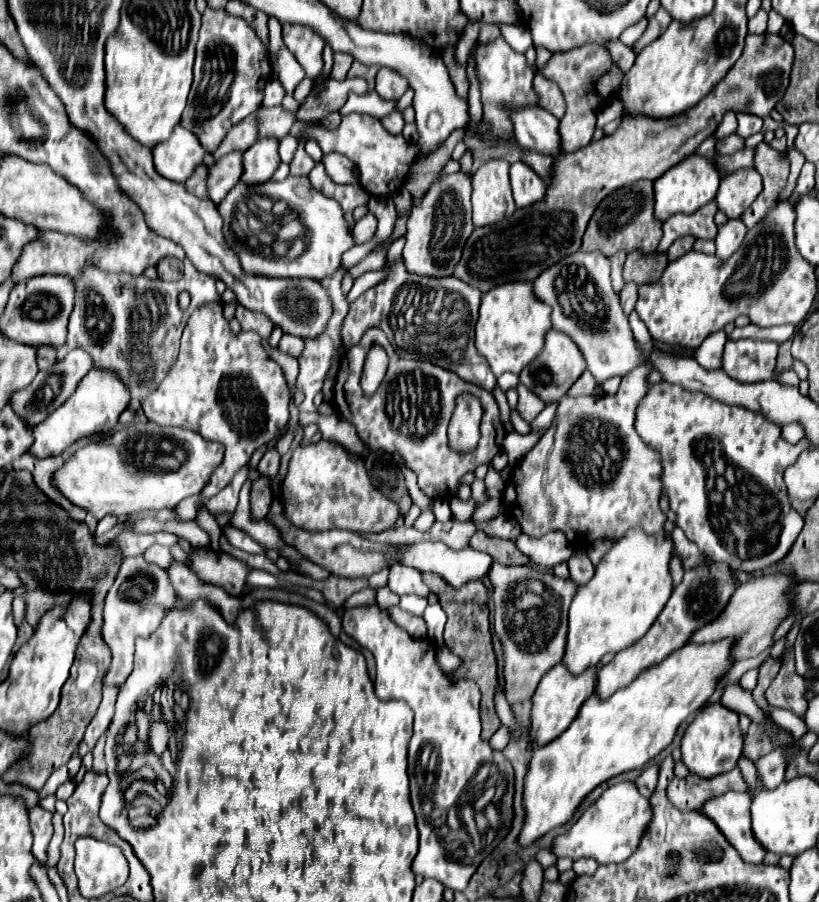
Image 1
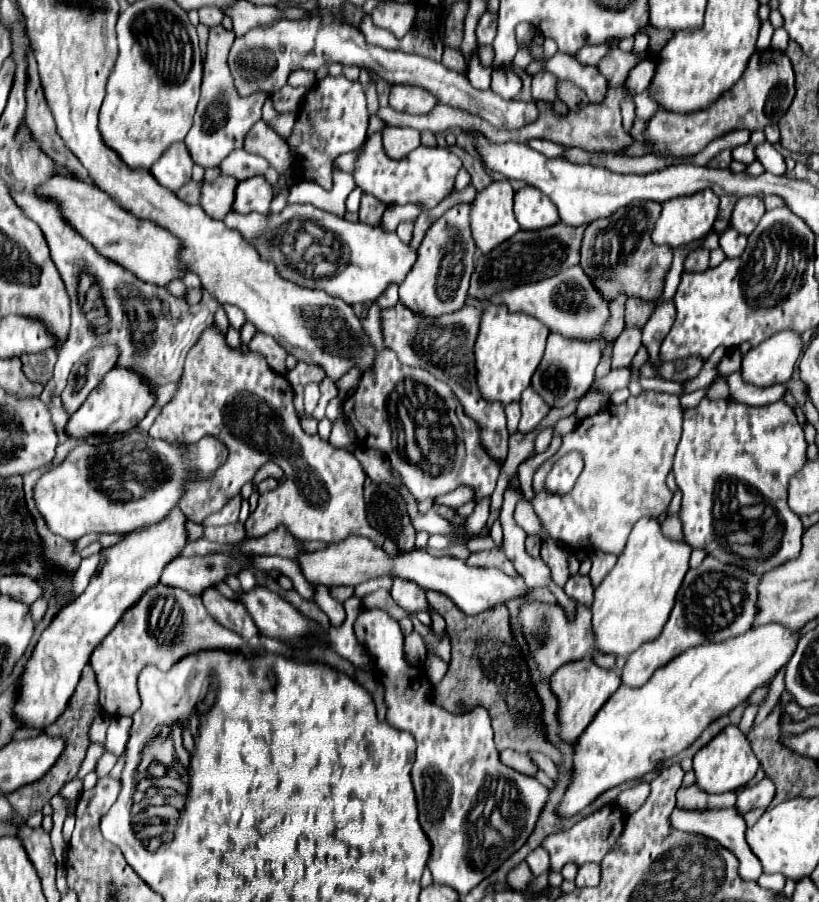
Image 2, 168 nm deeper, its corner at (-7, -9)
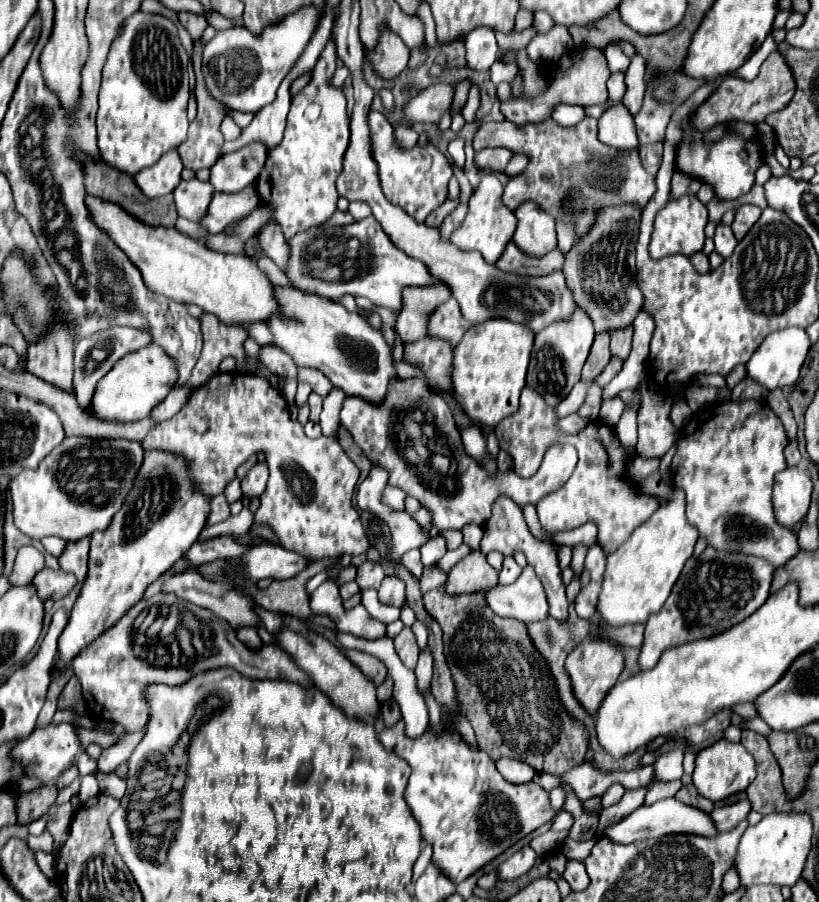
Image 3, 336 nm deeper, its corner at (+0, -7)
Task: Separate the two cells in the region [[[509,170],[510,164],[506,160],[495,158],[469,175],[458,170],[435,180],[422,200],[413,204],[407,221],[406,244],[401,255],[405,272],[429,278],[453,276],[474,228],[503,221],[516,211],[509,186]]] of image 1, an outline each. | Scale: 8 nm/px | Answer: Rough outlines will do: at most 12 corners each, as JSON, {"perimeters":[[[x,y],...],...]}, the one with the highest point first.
{"perimeters":[[[510,164],[472,171],[472,222],[493,225],[516,211]],[[471,174],[413,204],[405,272],[453,276],[472,222]]]}

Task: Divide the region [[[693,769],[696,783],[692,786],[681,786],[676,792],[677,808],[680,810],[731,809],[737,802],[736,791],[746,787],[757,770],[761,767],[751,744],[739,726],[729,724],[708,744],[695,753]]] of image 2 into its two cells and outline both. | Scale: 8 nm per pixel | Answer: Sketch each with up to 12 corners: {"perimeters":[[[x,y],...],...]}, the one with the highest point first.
{"perimeters":[[[725,726],[692,759],[709,794],[738,791],[761,767],[747,735]],[[681,786],[680,810],[731,809],[736,791],[709,794]]]}

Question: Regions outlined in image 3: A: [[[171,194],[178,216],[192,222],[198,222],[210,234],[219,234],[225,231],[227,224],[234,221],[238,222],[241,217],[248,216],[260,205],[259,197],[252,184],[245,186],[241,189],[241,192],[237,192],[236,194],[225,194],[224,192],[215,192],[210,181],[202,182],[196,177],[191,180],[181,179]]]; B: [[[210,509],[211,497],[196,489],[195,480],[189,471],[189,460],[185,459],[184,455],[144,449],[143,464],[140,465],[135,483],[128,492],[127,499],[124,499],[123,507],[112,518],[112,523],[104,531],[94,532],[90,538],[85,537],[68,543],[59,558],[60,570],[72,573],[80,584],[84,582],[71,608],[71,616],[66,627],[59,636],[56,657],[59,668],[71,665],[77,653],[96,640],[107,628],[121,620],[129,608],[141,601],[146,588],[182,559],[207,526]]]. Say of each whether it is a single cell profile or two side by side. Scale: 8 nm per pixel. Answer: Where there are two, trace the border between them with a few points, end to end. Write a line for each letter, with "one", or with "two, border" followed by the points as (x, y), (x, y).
A: two, border (215, 192), (204, 212), (203, 218), (198, 222)
B: two, border (90, 538), (88, 560), (85, 581)

